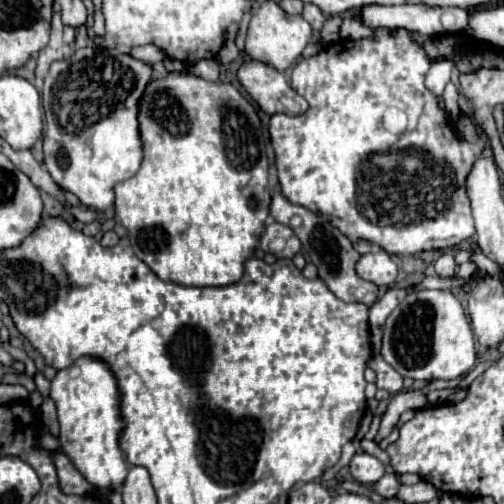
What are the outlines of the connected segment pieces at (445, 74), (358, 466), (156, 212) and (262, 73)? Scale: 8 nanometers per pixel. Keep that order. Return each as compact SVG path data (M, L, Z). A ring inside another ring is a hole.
M435 62L425 78L425 86L427 90L431 90L431 94L435 94L437 98L441 98L443 88L449 82L449 68L453 68L453 62Z
M365 452L355 454L349 468L351 468L353 478L361 484L375 484L385 474L385 466L375 456L365 454Z
M169 72L163 78L151 78L143 98L139 100L139 134L143 142L143 162L139 172L115 186L115 212L121 224L129 230L131 248L135 250L137 258L141 258L159 278L179 282L183 286L227 286L237 282L243 274L243 264L247 258L253 256L255 246L259 244L259 236L263 234L263 222L269 214L271 196L267 192L267 178L269 178L269 160L265 152L261 120L255 108L241 96L241 92L233 84L225 82L207 82L189 72Z
M245 62L237 72L239 82L251 94L251 98L259 104L263 112L271 114L287 114L297 116L309 110L309 104L303 96L299 96L287 82L283 72L263 64L263 62Z

